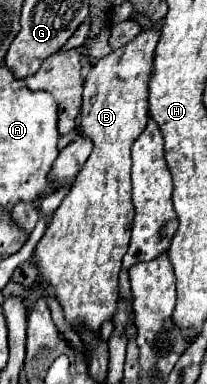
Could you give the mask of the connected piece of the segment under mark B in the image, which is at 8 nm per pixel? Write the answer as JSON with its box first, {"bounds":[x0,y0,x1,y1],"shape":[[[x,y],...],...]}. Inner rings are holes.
{"bounds":[35,28,159,332],"shape":[[[159,28],[141,30],[129,44],[99,58],[89,70],[79,132],[93,142],[93,152],[35,248],[37,270],[55,288],[65,320],[71,326],[83,322],[91,332],[111,320],[117,308],[119,270],[133,224],[129,150],[149,122],[149,78],[159,34]]]}

